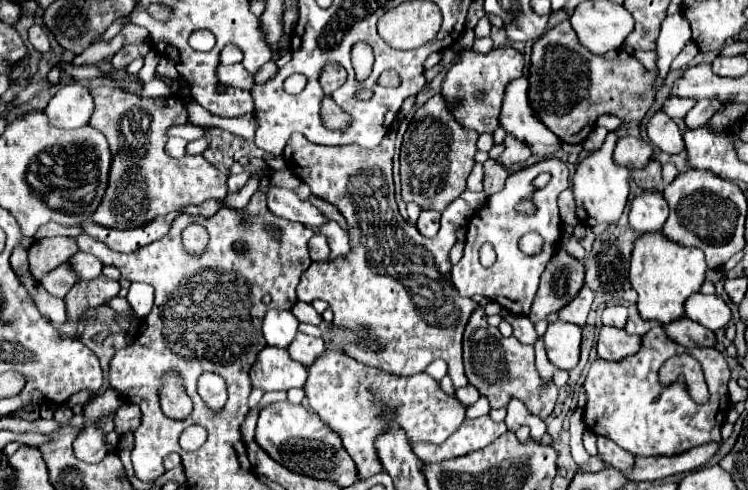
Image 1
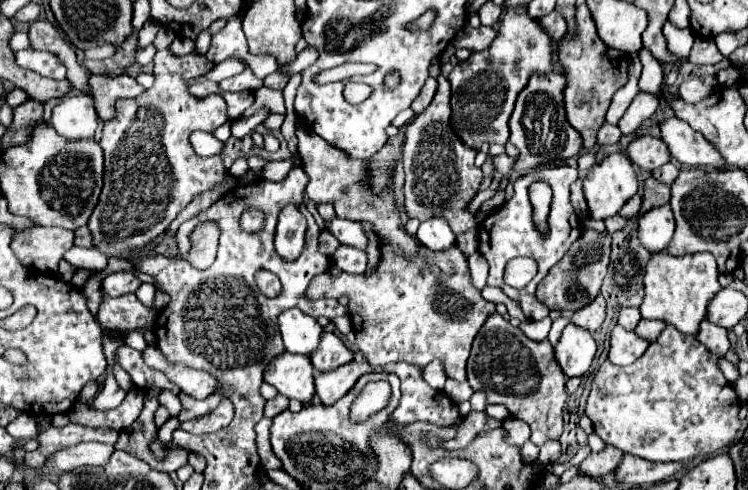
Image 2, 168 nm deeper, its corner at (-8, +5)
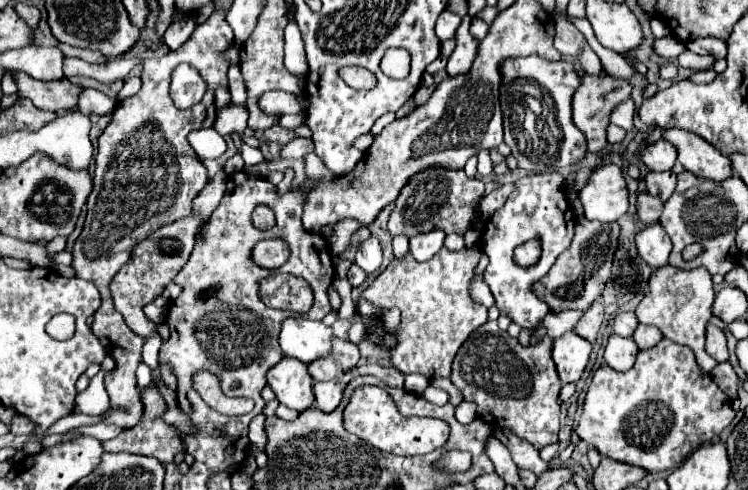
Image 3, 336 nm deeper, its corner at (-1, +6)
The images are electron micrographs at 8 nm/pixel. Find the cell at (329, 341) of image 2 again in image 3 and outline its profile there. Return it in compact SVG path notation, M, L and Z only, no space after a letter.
M332 338L332 350L326 358L314 360L308 364L308 372L314 380L328 380L334 376L344 374L346 370L354 368L360 360L358 346L352 344L350 340L340 340Z

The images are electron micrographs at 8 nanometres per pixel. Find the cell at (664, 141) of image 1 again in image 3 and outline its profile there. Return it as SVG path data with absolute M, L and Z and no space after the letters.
M668 128L664 132L664 140L674 144L678 150L678 162L684 170L716 182L732 176L730 160L718 154L718 150L714 150L714 146L710 146L702 136L682 128Z

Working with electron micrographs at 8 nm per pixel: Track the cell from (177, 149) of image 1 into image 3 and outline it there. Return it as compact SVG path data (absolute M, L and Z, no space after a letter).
M194 130L188 134L188 142L198 154L200 160L210 160L210 158L220 158L226 152L226 142L224 138L214 130Z

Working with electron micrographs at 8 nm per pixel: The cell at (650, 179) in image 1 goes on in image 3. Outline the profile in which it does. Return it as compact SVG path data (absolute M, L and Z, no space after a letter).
M638 192L636 198L636 216L642 222L656 222L664 210L664 204L660 198L648 194L648 192Z

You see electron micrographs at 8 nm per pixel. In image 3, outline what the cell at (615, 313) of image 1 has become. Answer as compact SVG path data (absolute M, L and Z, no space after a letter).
M622 312L614 318L614 332L620 336L626 336L626 338L632 336L636 326L638 326L638 318L634 312Z

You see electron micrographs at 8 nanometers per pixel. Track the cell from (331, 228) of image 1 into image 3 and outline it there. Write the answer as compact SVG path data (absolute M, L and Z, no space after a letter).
M352 264L350 270L348 270L348 282L352 286L360 286L364 280L366 280L366 272L358 264Z

